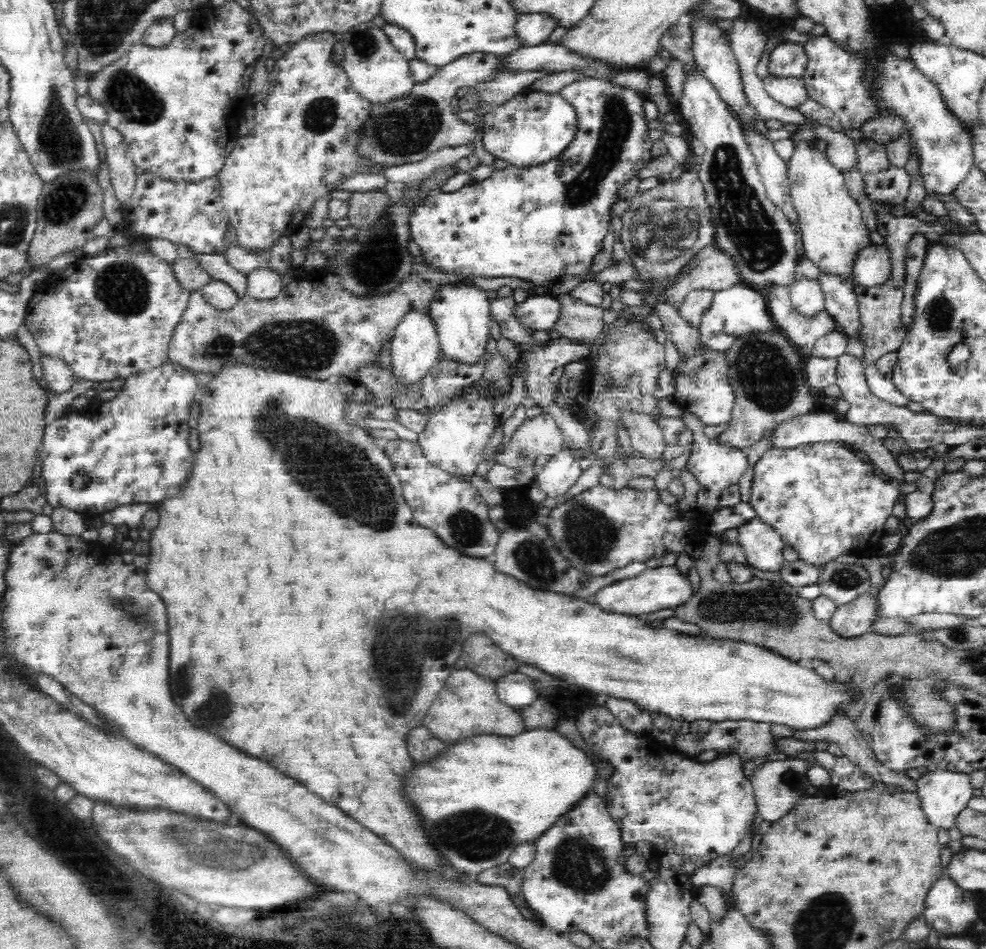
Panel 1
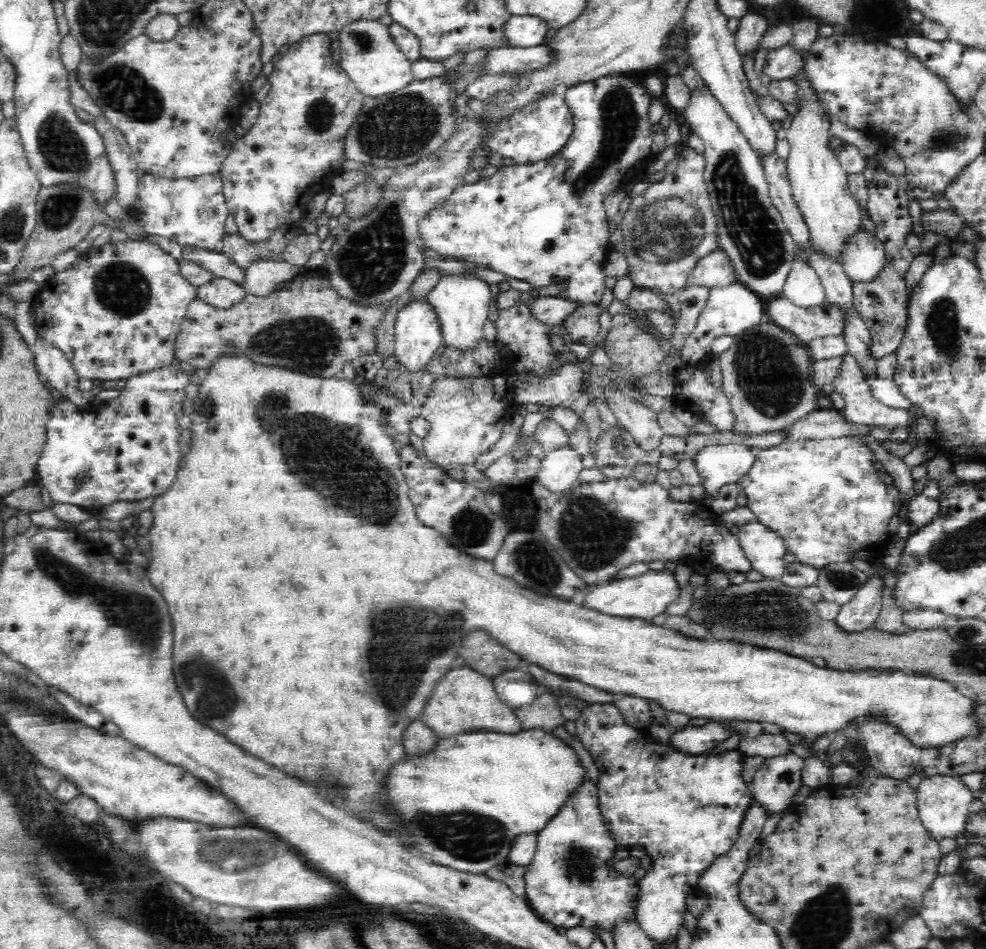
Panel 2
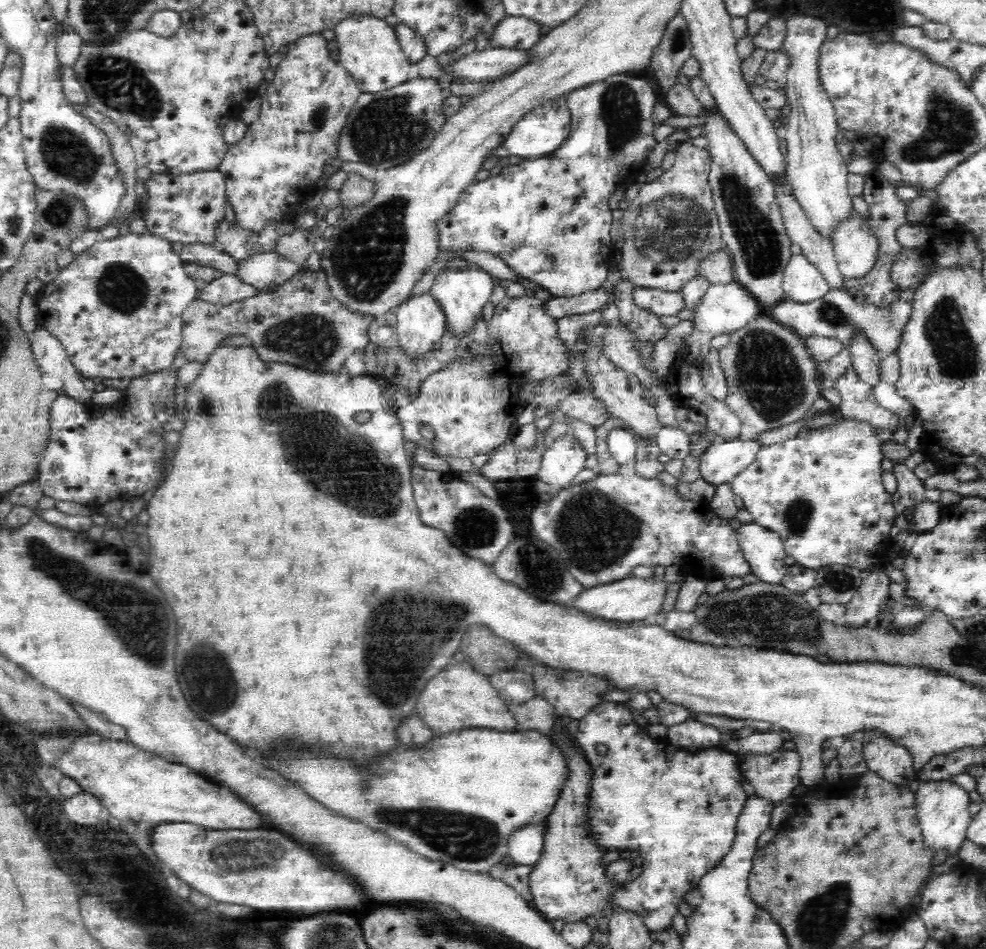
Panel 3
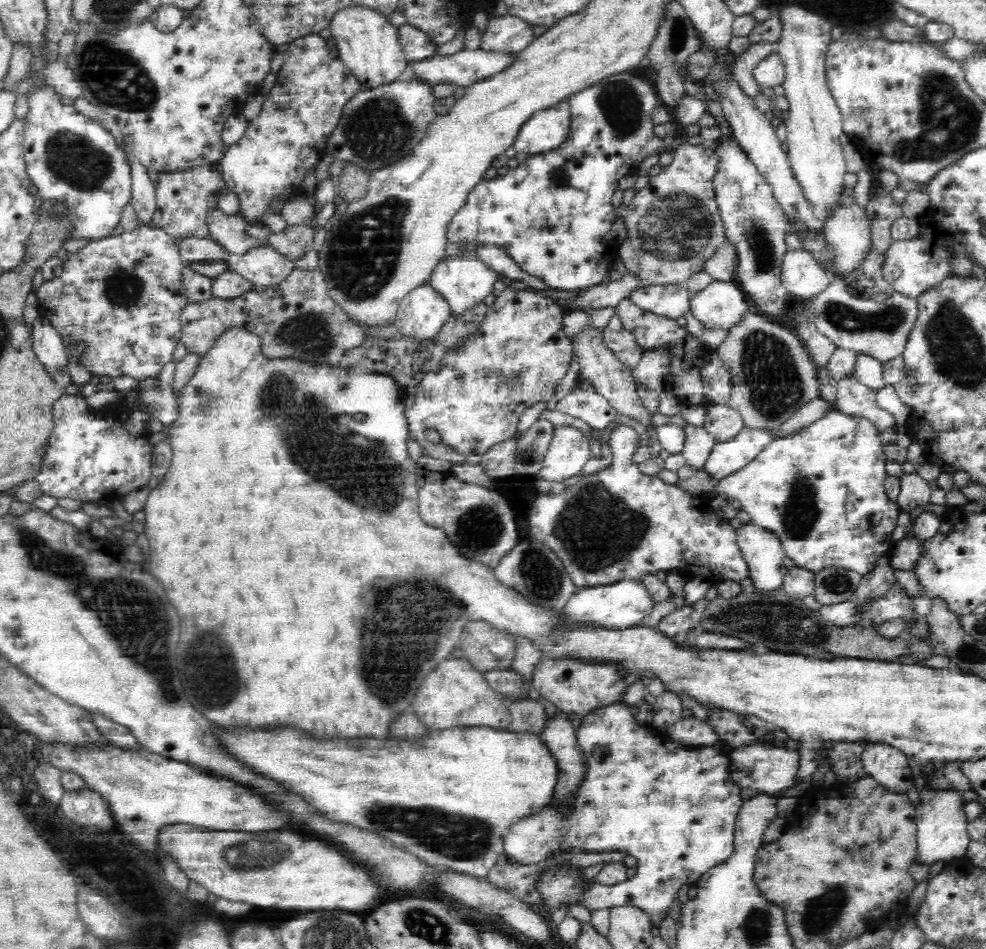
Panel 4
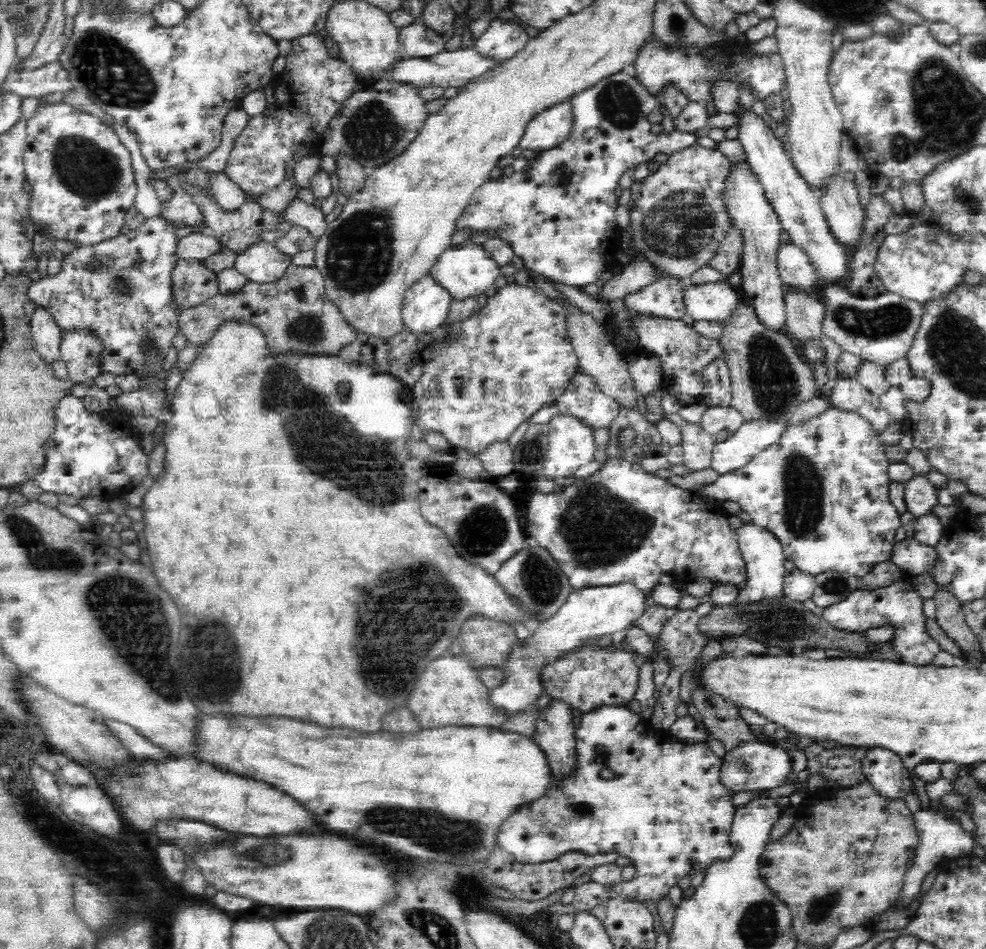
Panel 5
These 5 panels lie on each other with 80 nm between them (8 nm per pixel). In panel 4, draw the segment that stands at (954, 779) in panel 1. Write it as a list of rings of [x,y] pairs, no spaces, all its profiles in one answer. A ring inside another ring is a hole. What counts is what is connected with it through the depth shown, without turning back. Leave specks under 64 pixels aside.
[[[927,786],[920,791],[919,802],[915,806],[917,824],[917,863],[932,866],[938,860],[952,861],[966,857],[970,835],[967,831],[965,801],[956,789],[934,791]]]

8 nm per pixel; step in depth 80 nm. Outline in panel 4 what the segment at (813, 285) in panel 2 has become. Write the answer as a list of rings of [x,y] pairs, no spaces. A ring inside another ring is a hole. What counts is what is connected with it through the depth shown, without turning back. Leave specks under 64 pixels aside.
[[[804,248],[786,249],[781,261],[781,283],[790,299],[808,302],[821,294],[833,279]]]

